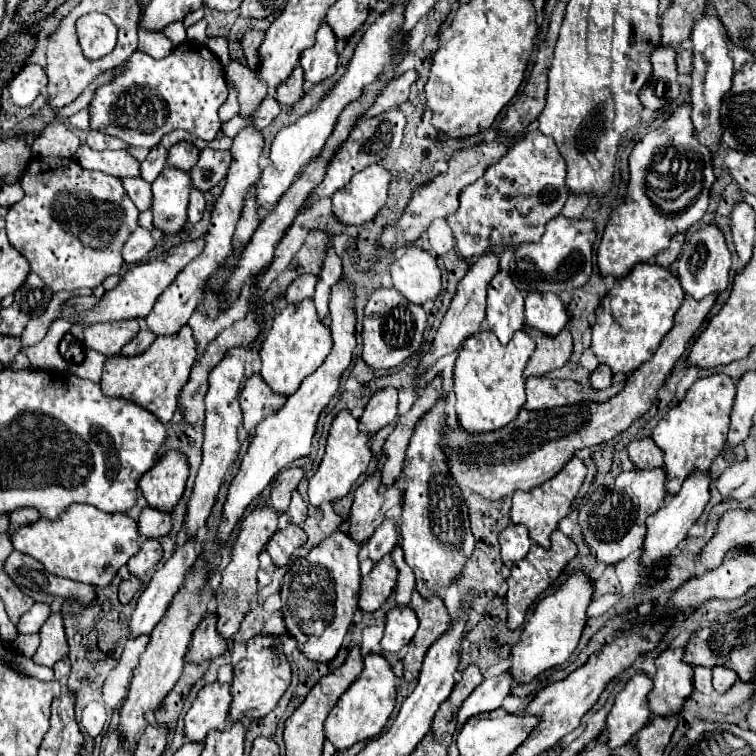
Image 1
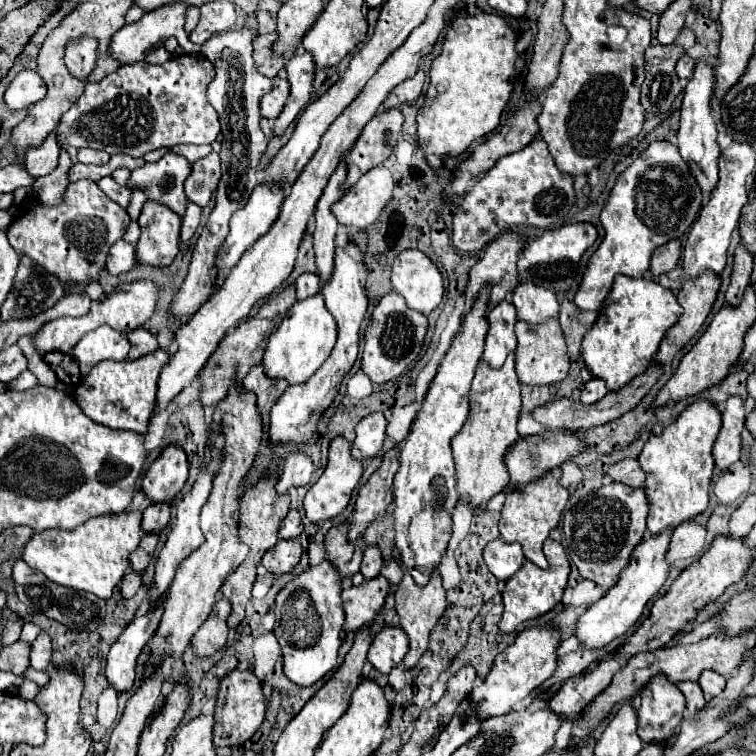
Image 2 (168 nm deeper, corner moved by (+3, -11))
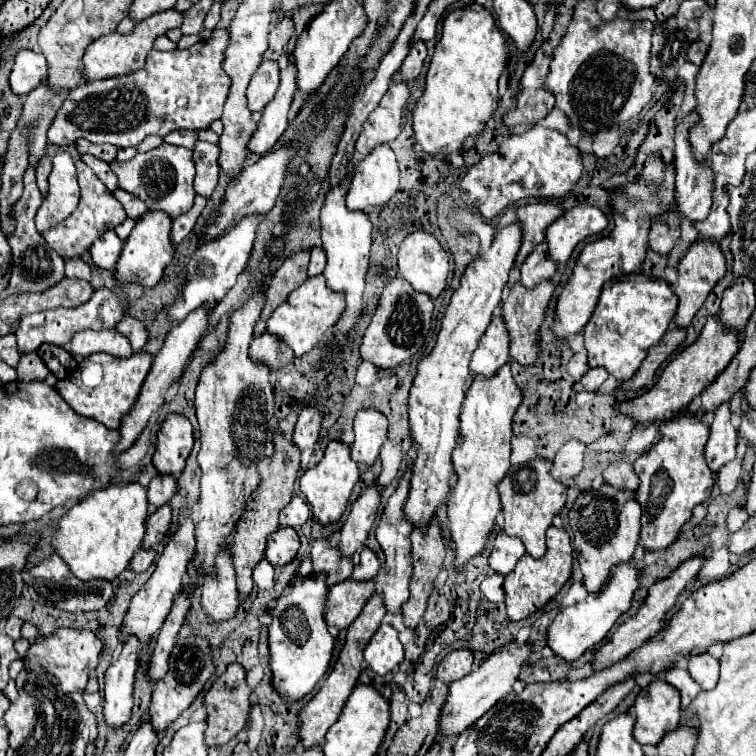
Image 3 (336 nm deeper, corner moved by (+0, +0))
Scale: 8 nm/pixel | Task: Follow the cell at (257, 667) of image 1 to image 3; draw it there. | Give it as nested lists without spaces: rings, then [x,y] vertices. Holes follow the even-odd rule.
[[[228,664],[226,672],[214,680],[210,690],[204,694],[204,704],[208,708],[208,728],[206,728],[206,744],[222,746],[230,742],[246,724],[250,716],[250,694],[252,690],[246,684],[246,670],[240,664]]]

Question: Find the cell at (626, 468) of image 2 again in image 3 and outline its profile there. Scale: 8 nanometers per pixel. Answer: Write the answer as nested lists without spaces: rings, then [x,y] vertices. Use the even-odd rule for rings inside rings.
[[[616,460],[612,462],[606,470],[604,470],[604,480],[608,484],[612,484],[614,488],[628,488],[628,490],[636,490],[640,480],[632,468],[632,464],[624,462],[624,460]]]

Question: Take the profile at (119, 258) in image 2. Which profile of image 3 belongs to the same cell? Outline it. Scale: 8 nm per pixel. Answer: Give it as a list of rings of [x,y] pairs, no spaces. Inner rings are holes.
[[[108,230],[100,240],[96,240],[96,244],[92,244],[90,254],[92,254],[92,262],[100,268],[106,270],[114,270],[116,262],[120,258],[124,242],[118,238],[118,234],[114,230]]]

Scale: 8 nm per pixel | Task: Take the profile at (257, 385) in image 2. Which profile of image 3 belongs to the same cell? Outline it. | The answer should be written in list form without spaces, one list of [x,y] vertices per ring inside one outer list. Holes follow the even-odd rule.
[[[266,332],[266,334],[252,340],[250,358],[254,362],[266,364],[274,372],[274,370],[280,370],[280,368],[288,366],[294,356],[292,356],[292,352],[288,352],[288,348],[280,348],[280,344],[276,344],[276,338],[272,338]]]

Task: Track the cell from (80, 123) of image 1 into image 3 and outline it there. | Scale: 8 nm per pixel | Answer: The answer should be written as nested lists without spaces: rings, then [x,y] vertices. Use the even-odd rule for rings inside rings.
[[[60,152],[52,158],[54,168],[48,178],[50,188],[42,196],[42,206],[36,214],[36,228],[44,232],[56,226],[60,220],[68,218],[80,200],[80,188],[76,182],[74,160],[68,152]]]

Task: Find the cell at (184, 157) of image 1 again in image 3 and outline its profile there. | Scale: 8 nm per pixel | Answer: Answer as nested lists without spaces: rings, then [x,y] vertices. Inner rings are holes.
[[[162,144],[150,152],[136,154],[128,162],[110,162],[114,174],[120,180],[120,188],[142,198],[148,206],[148,210],[164,210],[170,218],[176,218],[192,208],[194,202],[194,160],[192,160],[192,150],[190,148],[180,148],[180,146],[170,146]]]

